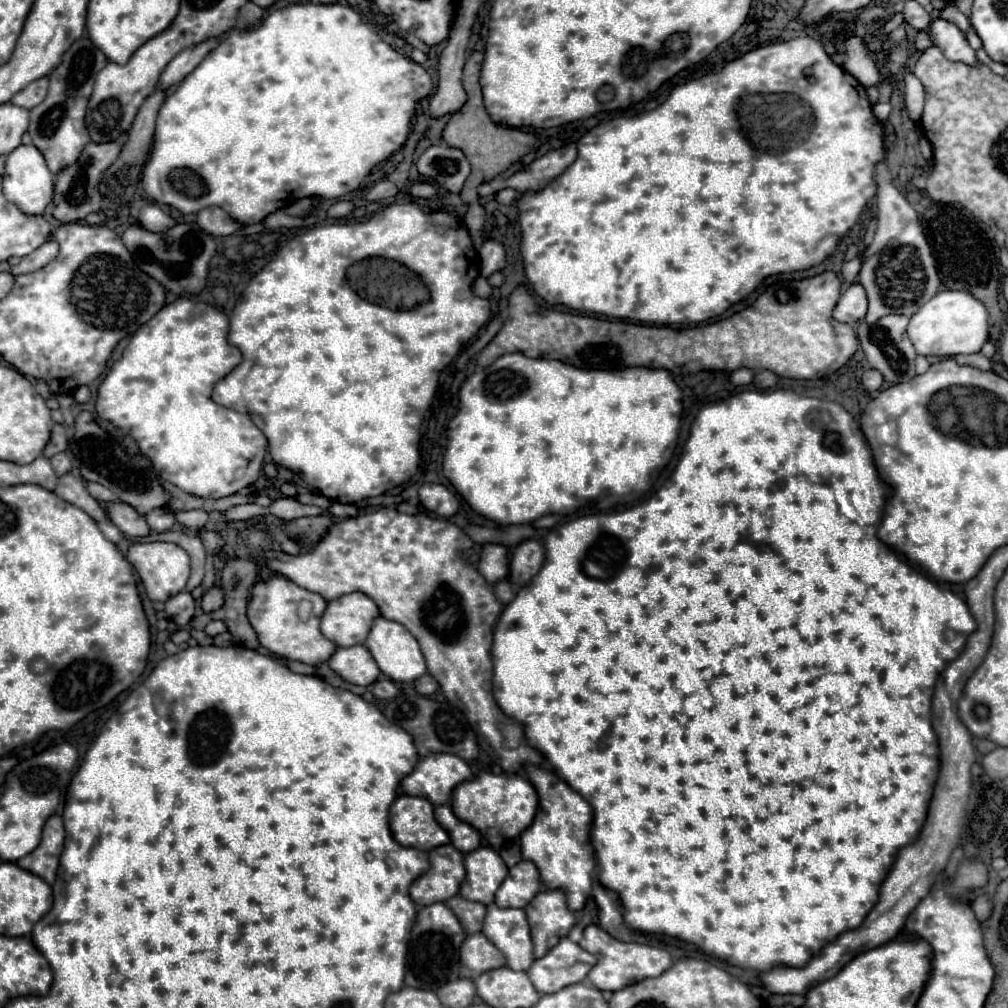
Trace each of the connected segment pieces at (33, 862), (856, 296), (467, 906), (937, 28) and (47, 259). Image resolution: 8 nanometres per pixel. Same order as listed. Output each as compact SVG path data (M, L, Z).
M51 815L51 819L47 819L43 827L43 839L39 847L33 853L19 859L17 865L23 867L25 871L39 875L41 879L45 879L51 885L57 877L59 857L63 853L63 839L65 839L63 819L61 815Z
M859 283L849 285L849 289L839 297L839 303L833 311L833 319L839 323L857 323L867 315L867 297L865 289Z
M455 895L445 905L451 907L451 911L455 911L455 917L459 919L459 923L463 923L463 929L467 935L475 935L481 931L483 919L485 919L483 903L471 903L471 901Z
M935 19L929 27L929 33L931 33L933 45L937 45L947 59L961 61L967 65L979 63L973 47L967 43L965 35L957 29L957 25L953 25L945 19Z
M49 239L49 241L43 243L39 249L35 249L31 255L23 257L21 263L19 263L17 267L13 267L11 271L13 271L15 275L23 275L23 273L37 271L37 269L45 267L47 263L51 263L57 253L59 253L59 243L55 243L53 239Z

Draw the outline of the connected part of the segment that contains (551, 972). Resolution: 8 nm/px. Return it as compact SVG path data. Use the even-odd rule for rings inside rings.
M565 937L545 957L535 959L527 973L535 989L541 995L547 995L573 983L581 983L595 963L595 955Z

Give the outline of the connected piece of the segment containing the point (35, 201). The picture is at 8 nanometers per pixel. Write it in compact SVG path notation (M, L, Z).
M19 145L15 151L7 155L5 173L3 173L3 193L21 211L31 215L41 215L53 199L53 185L55 185L53 173L45 163L43 153L35 145Z

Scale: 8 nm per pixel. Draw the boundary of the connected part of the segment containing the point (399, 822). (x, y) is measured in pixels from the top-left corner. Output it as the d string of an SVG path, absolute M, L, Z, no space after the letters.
M397 797L391 805L391 832L395 841L421 851L449 843L449 835L439 827L433 811L435 807L423 797Z

